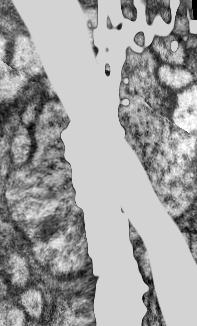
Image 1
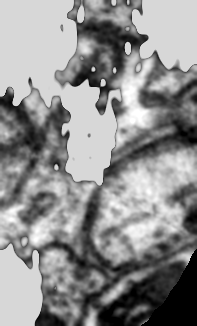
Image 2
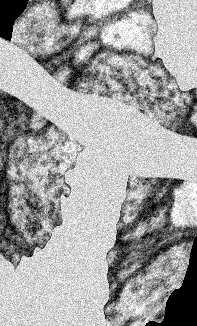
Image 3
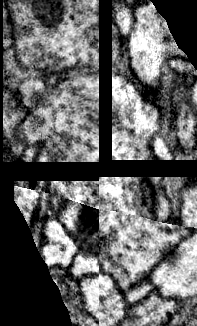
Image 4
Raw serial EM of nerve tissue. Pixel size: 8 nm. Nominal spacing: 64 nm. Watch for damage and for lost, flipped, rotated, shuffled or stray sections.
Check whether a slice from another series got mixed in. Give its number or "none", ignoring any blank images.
2

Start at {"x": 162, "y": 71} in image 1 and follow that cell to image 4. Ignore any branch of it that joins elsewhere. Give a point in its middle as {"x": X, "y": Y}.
{"x": 84, "y": 264}

